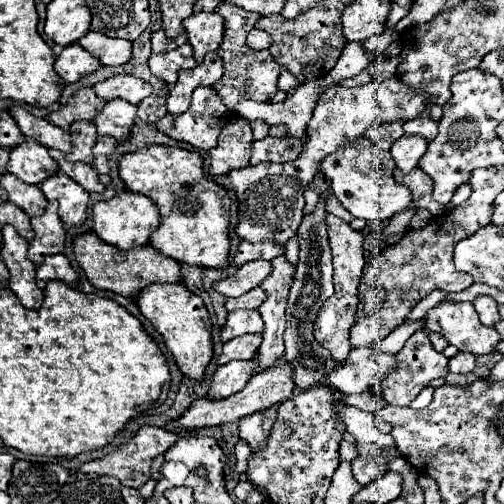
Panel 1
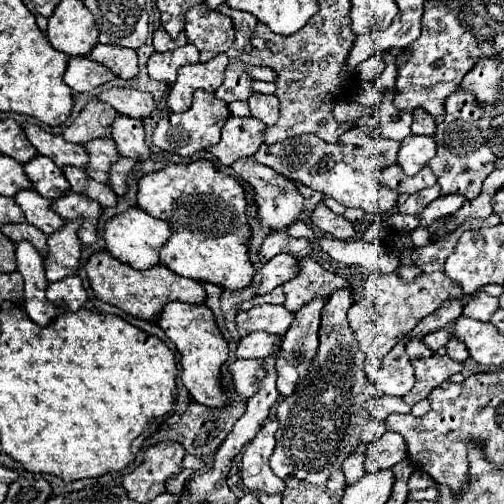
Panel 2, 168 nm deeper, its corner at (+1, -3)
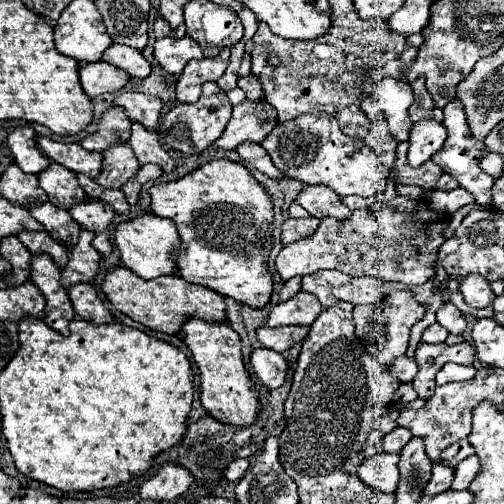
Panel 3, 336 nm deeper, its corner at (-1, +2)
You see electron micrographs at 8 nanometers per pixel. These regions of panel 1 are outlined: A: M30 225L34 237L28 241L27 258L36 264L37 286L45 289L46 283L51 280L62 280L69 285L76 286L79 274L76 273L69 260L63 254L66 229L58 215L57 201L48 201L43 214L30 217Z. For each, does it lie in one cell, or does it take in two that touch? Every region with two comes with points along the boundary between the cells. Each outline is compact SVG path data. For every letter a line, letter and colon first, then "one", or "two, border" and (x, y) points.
A: two, border (62, 253), (49, 253), (41, 263), (36, 265)

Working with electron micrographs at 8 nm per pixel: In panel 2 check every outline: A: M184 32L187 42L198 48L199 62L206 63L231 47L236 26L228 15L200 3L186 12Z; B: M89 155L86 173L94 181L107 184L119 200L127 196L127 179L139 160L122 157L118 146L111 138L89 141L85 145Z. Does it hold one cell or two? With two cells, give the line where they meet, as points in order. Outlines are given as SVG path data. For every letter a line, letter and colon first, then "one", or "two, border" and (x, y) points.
A: one
B: two, border (120, 155), (110, 166), (107, 183)

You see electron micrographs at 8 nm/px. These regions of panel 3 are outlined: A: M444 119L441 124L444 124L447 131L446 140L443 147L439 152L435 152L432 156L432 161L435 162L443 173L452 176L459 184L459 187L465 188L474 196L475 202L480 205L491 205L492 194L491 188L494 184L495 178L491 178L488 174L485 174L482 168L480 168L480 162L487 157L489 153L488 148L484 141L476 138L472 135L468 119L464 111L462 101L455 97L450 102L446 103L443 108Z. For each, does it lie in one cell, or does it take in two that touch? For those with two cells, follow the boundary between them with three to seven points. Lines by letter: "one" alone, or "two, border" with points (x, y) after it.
A: one

